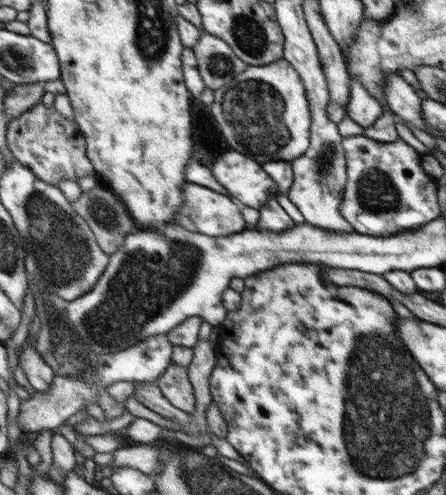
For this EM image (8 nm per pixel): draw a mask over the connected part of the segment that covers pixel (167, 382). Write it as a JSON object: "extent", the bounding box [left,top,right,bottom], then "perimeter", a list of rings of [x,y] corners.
{"extent":[157,363,195,413],"perimeter":[[[171,363],[157,379],[159,390],[169,404],[185,413],[195,411],[194,389],[188,378],[188,369]]]}

